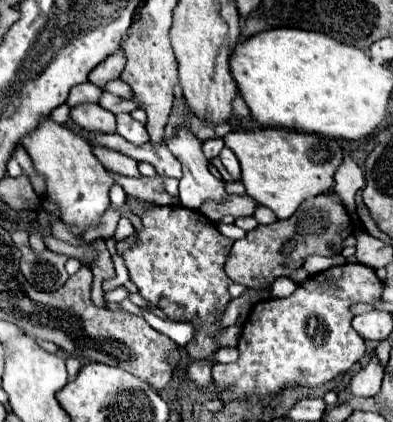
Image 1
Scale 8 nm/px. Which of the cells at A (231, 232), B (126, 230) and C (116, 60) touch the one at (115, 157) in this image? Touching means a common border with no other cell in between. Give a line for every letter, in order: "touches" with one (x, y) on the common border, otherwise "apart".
A: apart
B: apart
C: apart

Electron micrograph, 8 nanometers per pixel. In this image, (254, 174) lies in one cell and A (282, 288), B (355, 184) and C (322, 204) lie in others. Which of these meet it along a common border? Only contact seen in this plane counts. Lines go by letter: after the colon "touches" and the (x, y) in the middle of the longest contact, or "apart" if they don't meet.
A: apart
B: touches (335, 172)
C: touches (301, 203)

